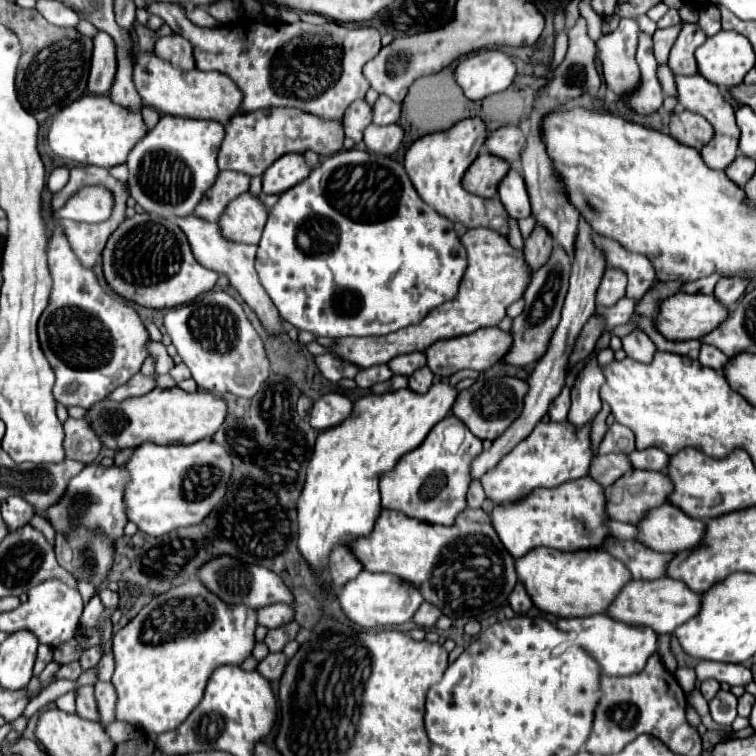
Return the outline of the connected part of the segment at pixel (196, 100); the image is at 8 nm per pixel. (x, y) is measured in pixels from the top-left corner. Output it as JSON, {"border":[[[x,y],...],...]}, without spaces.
{"border":[[[131,48],[131,66],[133,66],[133,84],[139,92],[139,96],[143,98],[145,106],[155,108],[159,114],[171,114],[171,116],[187,116],[187,118],[205,118],[205,120],[215,120],[215,122],[227,122],[227,118],[231,118],[231,114],[241,112],[241,90],[231,82],[231,78],[227,78],[221,72],[201,72],[197,68],[193,70],[183,70],[179,66],[175,66],[173,62],[159,58],[155,52],[145,52],[139,50],[135,52]]]}

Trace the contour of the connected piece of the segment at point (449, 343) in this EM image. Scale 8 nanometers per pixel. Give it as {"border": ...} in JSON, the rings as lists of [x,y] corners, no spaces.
{"border":[[[479,328],[471,334],[465,336],[457,336],[457,338],[449,338],[449,340],[437,340],[435,344],[431,344],[425,350],[427,356],[427,366],[429,370],[439,376],[439,378],[449,378],[451,374],[463,370],[463,368],[471,368],[471,370],[487,370],[493,364],[499,362],[499,358],[503,358],[503,354],[509,350],[511,346],[511,334],[503,332],[499,328]]]}

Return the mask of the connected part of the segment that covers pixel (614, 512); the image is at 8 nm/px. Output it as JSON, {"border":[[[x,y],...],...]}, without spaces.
{"border":[[[631,470],[607,488],[607,514],[617,522],[639,524],[651,508],[667,504],[671,494],[673,482],[665,472]]]}

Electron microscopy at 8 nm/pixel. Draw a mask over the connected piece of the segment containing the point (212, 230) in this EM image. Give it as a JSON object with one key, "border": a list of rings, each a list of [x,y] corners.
{"border":[[[189,214],[185,218],[177,218],[177,226],[185,232],[185,236],[189,238],[189,244],[191,244],[191,250],[193,250],[193,256],[201,262],[201,266],[205,268],[211,268],[219,274],[225,274],[231,282],[231,286],[241,294],[241,298],[255,310],[255,314],[259,316],[259,320],[263,322],[263,326],[267,328],[267,332],[275,334],[275,332],[281,332],[281,318],[279,318],[279,312],[275,310],[275,304],[271,302],[271,298],[267,296],[265,288],[261,286],[259,278],[257,278],[257,272],[253,268],[255,264],[255,252],[257,252],[257,246],[251,246],[251,244],[239,244],[239,242],[231,242],[227,240],[223,234],[221,234],[221,228],[217,222],[207,222],[205,218],[199,218],[197,214]]]}

